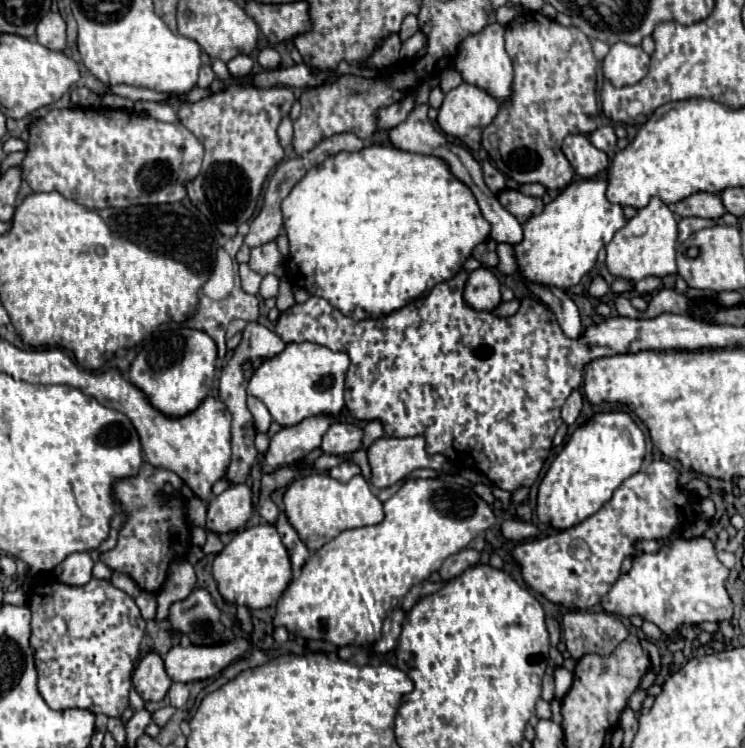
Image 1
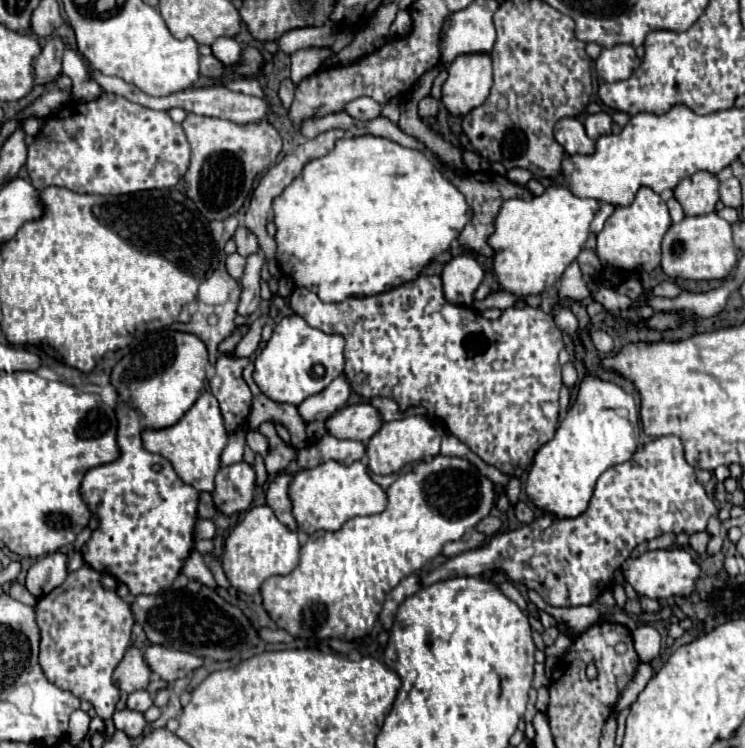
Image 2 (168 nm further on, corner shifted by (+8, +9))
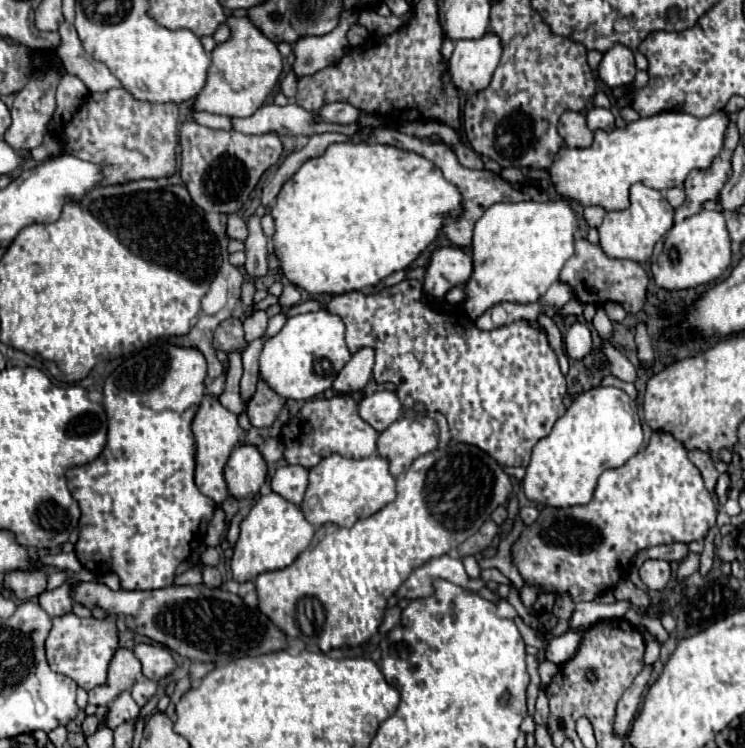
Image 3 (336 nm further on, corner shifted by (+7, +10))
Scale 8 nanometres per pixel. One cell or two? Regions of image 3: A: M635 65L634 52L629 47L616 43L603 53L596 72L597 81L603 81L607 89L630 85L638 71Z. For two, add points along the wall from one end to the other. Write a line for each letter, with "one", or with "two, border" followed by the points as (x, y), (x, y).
A: one

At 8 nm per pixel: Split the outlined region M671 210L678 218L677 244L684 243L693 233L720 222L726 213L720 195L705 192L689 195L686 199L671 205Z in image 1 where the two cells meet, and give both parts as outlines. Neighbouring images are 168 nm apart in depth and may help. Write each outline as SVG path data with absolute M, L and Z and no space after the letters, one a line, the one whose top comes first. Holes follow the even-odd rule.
M698 192L689 195L686 199L678 201L671 205L671 210L678 219L685 217L698 217L701 219L709 219L720 222L726 209L722 205L720 195L712 195L710 193Z
M685 217L678 219L677 222L677 244L684 243L693 233L697 233L707 226L713 226L717 223L715 220L701 219L698 217Z

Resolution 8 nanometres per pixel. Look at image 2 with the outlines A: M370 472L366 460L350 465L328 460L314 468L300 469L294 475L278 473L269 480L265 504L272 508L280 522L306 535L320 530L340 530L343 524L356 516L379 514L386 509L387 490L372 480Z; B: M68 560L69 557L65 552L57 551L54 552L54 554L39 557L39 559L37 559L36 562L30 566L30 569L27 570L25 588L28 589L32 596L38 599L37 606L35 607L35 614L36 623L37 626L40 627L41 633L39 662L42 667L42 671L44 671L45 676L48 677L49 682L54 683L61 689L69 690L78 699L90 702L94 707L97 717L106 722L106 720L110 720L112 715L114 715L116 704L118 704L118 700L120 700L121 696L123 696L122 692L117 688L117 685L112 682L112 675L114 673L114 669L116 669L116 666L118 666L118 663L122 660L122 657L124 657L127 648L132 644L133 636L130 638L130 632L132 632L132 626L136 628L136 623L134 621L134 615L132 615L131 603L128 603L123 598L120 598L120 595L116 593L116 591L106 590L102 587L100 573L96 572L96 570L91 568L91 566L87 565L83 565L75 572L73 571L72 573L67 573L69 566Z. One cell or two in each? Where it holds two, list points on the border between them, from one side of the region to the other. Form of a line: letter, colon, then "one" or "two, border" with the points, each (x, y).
A: two, border (293, 475), (288, 486), (288, 494), (297, 529)
B: two, border (67, 573), (59, 585), (38, 599)

